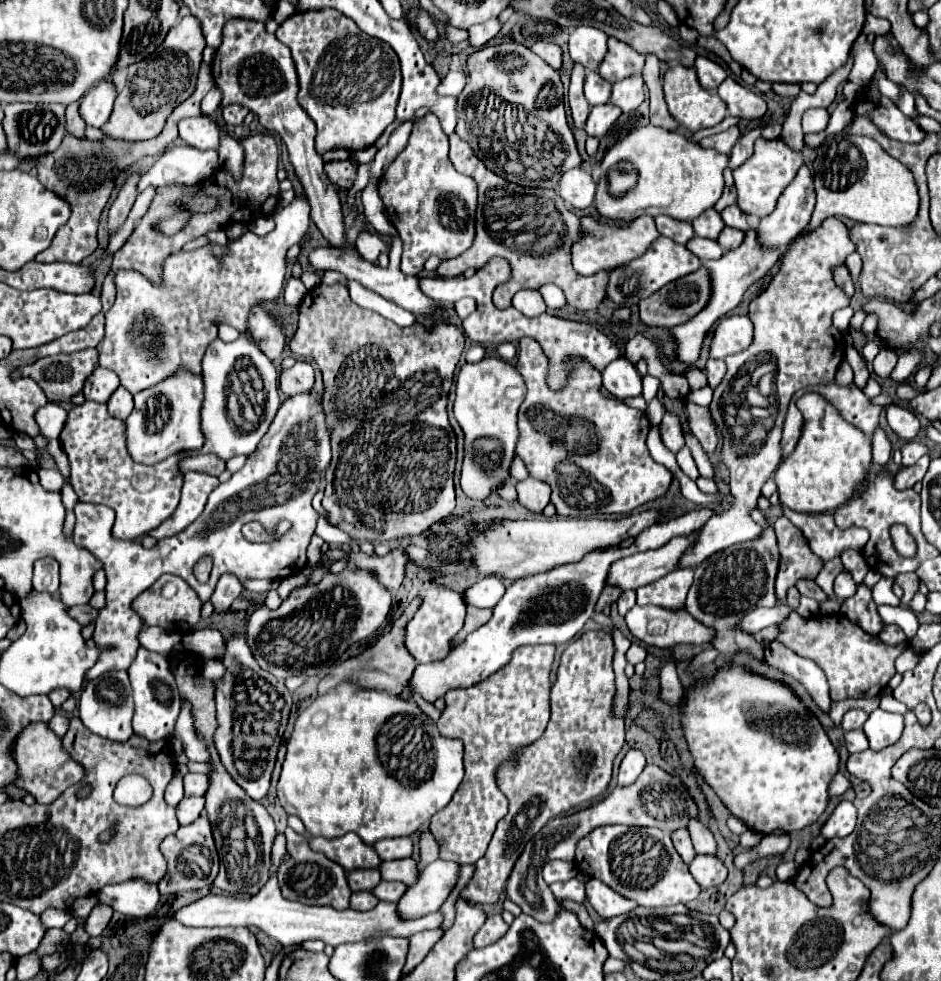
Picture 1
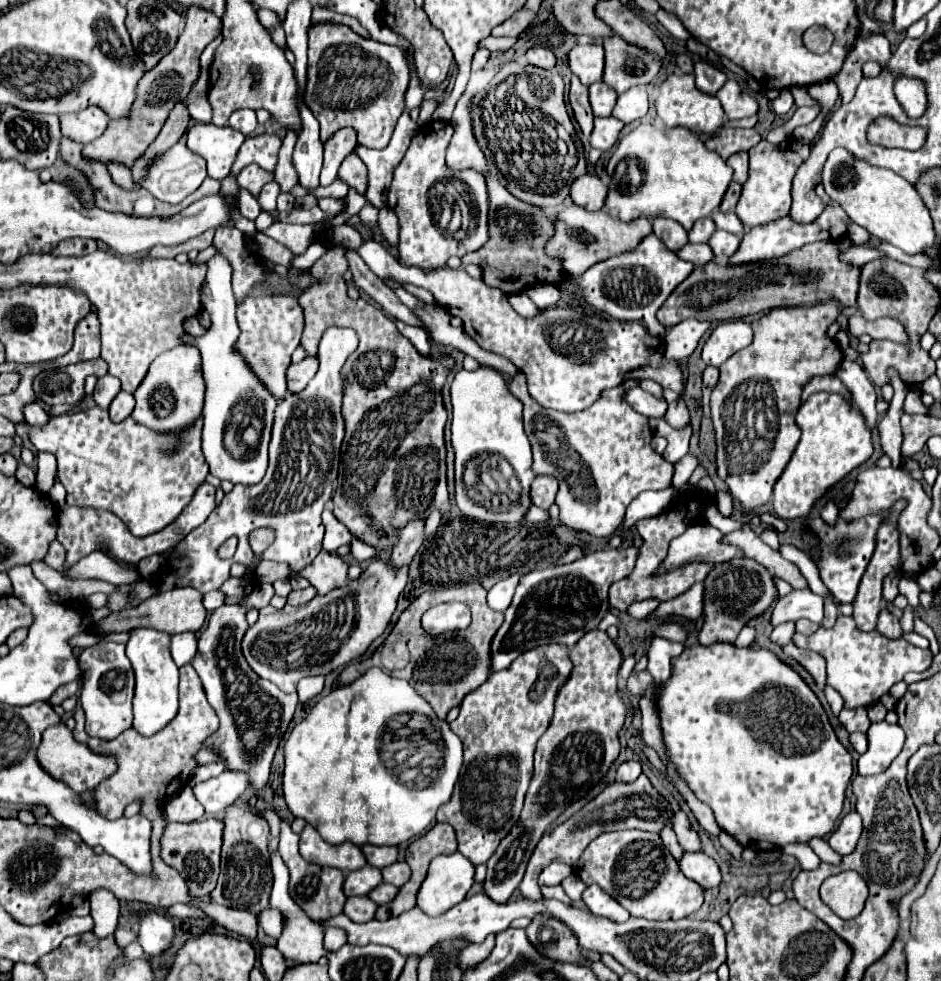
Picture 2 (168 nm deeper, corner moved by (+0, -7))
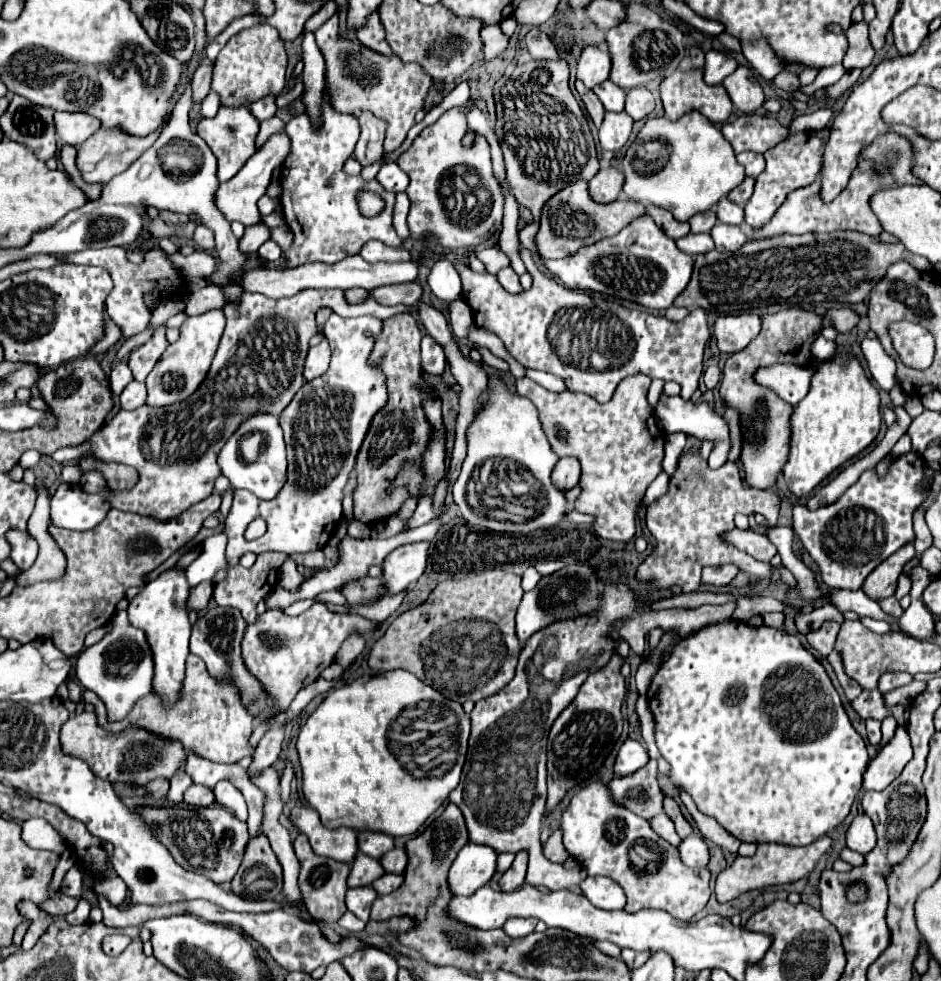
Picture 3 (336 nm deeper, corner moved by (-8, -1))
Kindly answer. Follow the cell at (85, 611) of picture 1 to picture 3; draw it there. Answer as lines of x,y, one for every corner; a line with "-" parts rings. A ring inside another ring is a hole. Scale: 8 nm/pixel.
201,582
195,588
189,590
189,600
187,600
187,610
189,612
201,612
207,608
209,598
213,594
213,584
211,582

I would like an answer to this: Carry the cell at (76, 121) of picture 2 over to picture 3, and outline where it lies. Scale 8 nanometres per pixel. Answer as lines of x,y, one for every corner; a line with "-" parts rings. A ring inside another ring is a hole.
55,112
55,126
63,142
79,146
101,128
101,122
85,112

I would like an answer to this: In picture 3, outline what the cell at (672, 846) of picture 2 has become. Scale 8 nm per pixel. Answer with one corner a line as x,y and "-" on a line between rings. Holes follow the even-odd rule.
657,814
657,816
651,820
651,826
653,826
653,830
655,830
661,838
665,838
667,842
671,842
673,846
679,846
679,844
681,844
681,838
677,836
675,826
673,826
671,818
667,818
667,814

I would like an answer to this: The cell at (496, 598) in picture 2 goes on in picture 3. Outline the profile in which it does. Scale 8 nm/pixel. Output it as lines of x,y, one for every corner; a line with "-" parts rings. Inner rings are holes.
531,566
531,568
527,568
525,572
523,572
523,590
527,592
527,590
531,590
531,588
535,588
535,582
539,582
539,572

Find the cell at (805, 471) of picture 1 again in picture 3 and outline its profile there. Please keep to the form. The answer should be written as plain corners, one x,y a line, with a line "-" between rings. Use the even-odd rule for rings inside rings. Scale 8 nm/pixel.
841,354
819,364
809,394
795,406
791,416
791,454
783,468
789,492
795,498
807,498
833,470
863,452
877,438
879,426
879,392
865,376
861,364
853,356

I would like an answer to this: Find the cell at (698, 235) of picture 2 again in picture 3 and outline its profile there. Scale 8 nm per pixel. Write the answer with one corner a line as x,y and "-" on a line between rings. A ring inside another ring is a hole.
715,210
699,212
689,220
689,224
691,224
691,232
695,232
695,234
711,232
711,228
717,224
717,214
715,214

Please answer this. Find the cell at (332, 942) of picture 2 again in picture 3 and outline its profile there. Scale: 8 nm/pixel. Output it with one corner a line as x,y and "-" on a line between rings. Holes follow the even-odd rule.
345,912
345,914
343,914
343,918
341,918
337,924
339,924
339,928
341,928
341,930
345,930
345,932
349,932
349,934
363,932
363,928
365,928
365,922
363,922
363,920
359,920
353,912

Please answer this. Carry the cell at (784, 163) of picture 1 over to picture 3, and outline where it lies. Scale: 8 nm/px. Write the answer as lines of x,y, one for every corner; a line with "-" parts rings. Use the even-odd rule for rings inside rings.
799,132
799,134
789,134
789,138
785,138
783,142
779,142
777,146
765,152
767,168
757,178
753,198
749,198
749,202
745,204
745,222
751,228
757,230
765,226
773,218
777,208
785,202
789,192
815,182
821,170
821,150
823,150
823,140
819,136

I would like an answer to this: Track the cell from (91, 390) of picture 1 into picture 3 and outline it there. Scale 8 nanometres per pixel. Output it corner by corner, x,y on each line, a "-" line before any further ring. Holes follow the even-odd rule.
125,360
117,362
117,364
113,366
113,370
111,370
111,376
109,376
111,392
119,396
119,394
123,392
123,388
125,388
131,380
133,380
133,374
131,374
131,370
129,370
127,362
125,362

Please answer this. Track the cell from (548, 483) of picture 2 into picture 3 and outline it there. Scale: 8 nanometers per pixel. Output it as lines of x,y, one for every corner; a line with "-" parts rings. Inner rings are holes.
561,458
551,474
551,480
561,490
571,490
579,482
579,462
575,458

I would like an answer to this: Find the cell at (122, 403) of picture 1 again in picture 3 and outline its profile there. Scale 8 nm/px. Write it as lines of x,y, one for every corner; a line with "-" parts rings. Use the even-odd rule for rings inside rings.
131,382
119,396
119,402
121,402
121,408
123,410
135,410
139,406
145,404
145,398
147,398
147,392
145,392
145,384
141,382

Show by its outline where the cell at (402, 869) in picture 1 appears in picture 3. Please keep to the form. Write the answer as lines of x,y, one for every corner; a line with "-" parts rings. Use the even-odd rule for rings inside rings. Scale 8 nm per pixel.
395,848
395,850
387,852
387,854
381,858
381,864
383,864
385,872
389,872
389,874
403,874
405,868
407,868
407,864
409,864
409,858
407,858
405,850

